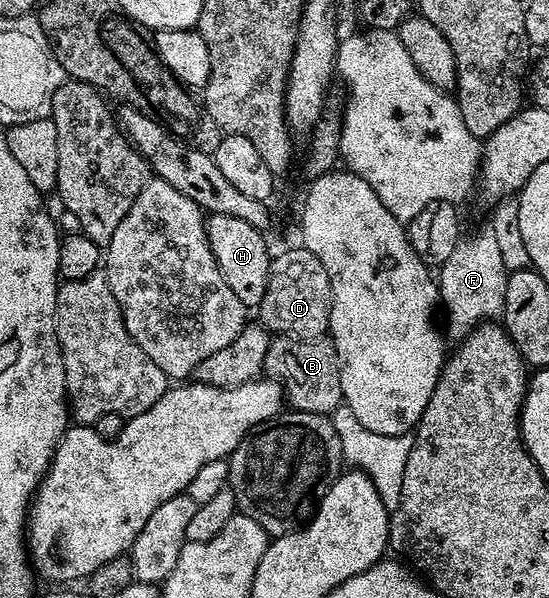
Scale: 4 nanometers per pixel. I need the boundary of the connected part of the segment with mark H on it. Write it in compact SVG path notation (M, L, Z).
M230 214L209 215L206 223L210 250L214 250L214 258L218 262L218 270L222 270L222 278L226 278L226 286L234 290L238 302L242 302L245 308L259 309L262 294L266 294L266 278L272 265L272 256L264 241L265 233L250 226L250 222L242 222L242 218L230 218Z

